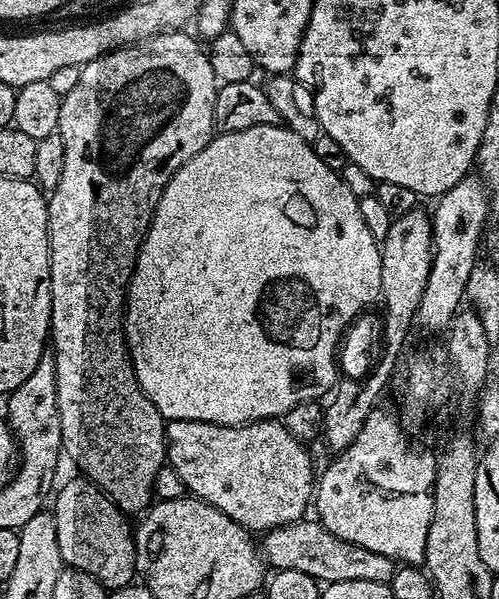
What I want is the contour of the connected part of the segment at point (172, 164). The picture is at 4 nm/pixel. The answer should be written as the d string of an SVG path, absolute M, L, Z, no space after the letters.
M184 30L159 32L148 40L116 48L104 56L94 58L94 62L85 64L80 70L78 82L70 94L63 96L56 127L66 142L66 162L62 169L62 178L58 186L51 189L48 202L48 257L50 258L50 282L52 283L52 327L50 329L50 348L56 358L56 393L58 394L58 414L62 418L63 451L81 468L83 475L91 480L101 492L109 496L117 508L125 514L140 514L153 503L156 491L156 475L166 464L166 445L164 442L165 418L146 398L138 386L132 359L128 353L128 341L124 338L124 306L128 295L128 283L140 253L144 236L152 221L154 210L158 206L164 188L175 172L194 154L198 154L212 141L216 128L214 102L218 81L211 69L209 53L200 49L201 41L195 35L187 36Z

